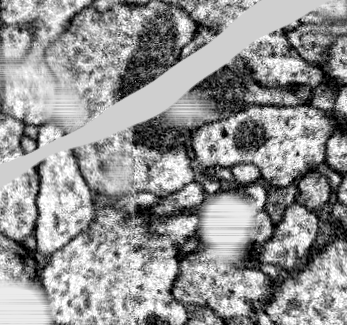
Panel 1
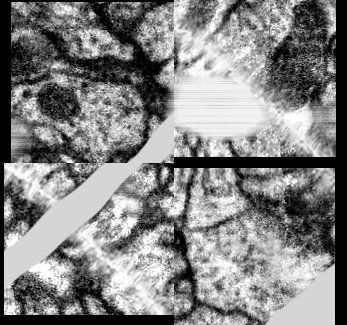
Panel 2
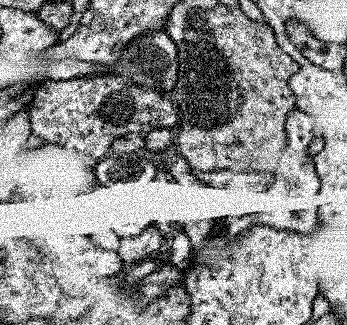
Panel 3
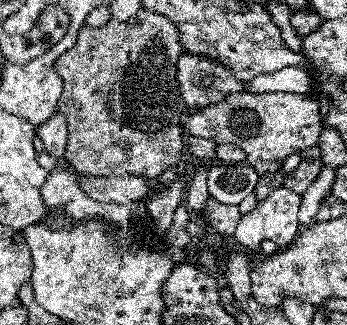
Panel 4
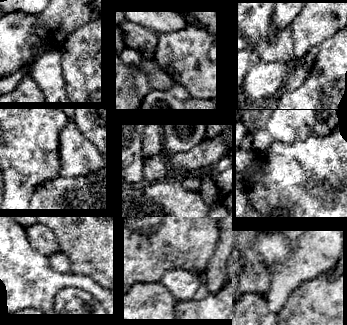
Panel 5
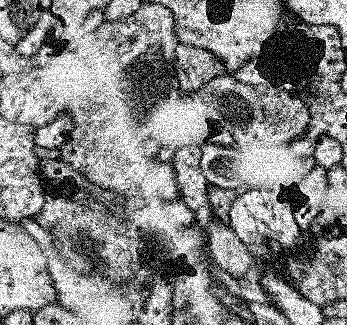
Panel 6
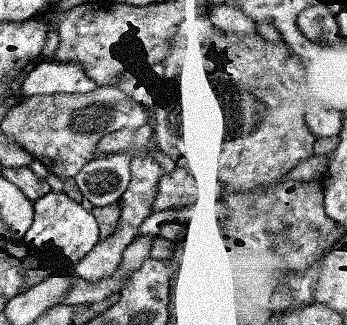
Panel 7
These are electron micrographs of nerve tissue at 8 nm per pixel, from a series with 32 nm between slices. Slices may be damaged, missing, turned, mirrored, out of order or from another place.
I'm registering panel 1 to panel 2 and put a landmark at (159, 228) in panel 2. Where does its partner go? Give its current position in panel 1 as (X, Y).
(337, 247)

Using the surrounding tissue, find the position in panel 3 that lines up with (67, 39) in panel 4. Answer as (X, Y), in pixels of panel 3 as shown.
(284, 43)

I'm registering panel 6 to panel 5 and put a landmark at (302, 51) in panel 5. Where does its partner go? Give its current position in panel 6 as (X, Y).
(250, 308)

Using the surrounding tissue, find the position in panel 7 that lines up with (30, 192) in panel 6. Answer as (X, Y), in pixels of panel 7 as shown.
(337, 193)

